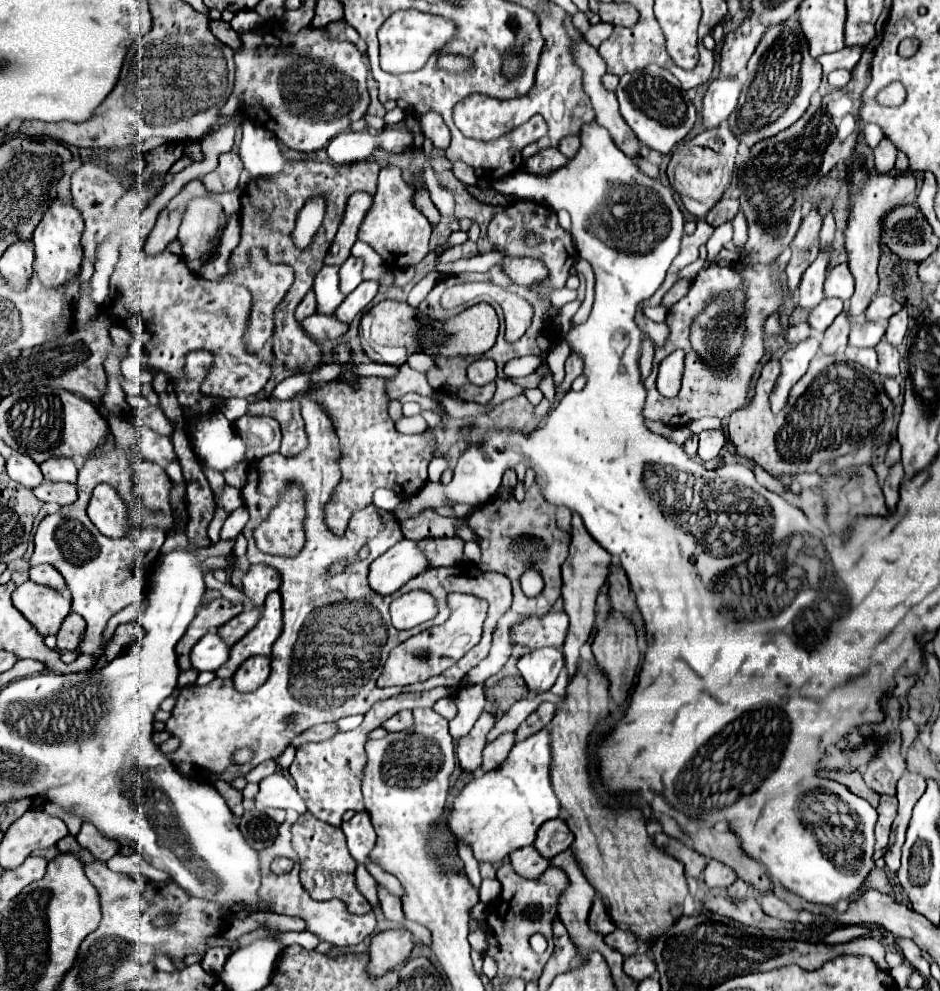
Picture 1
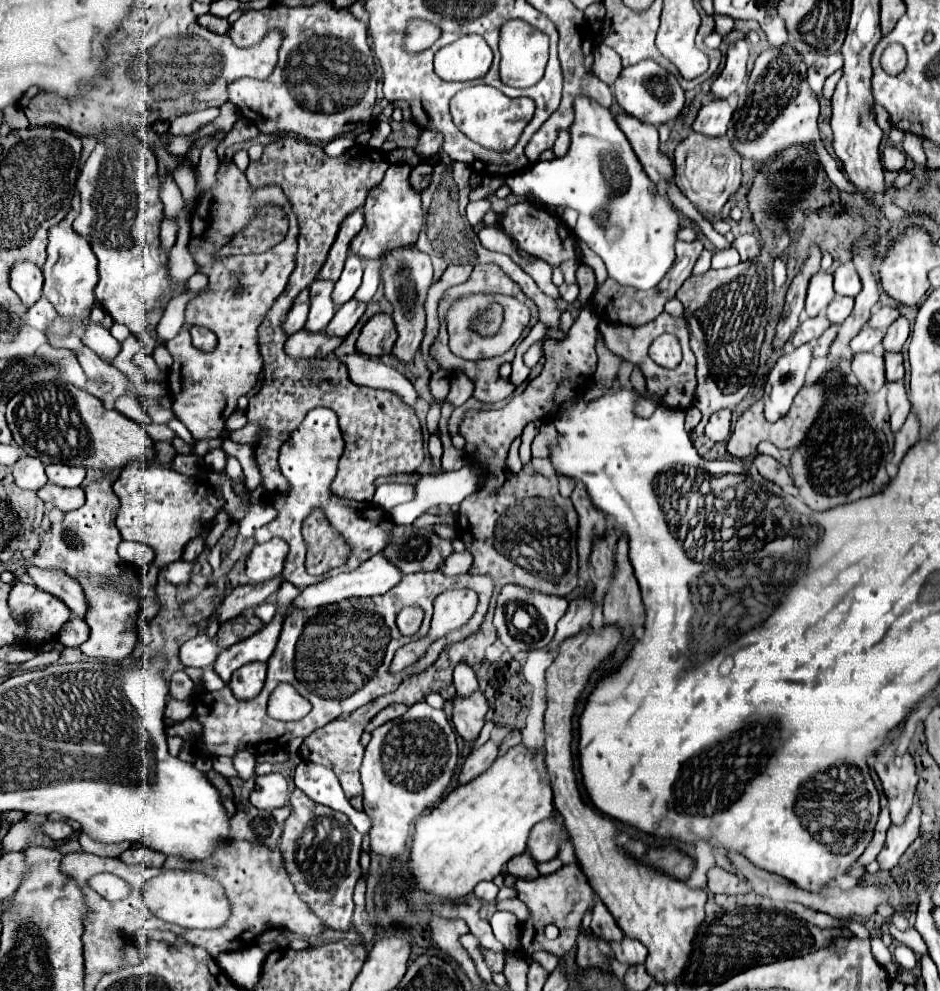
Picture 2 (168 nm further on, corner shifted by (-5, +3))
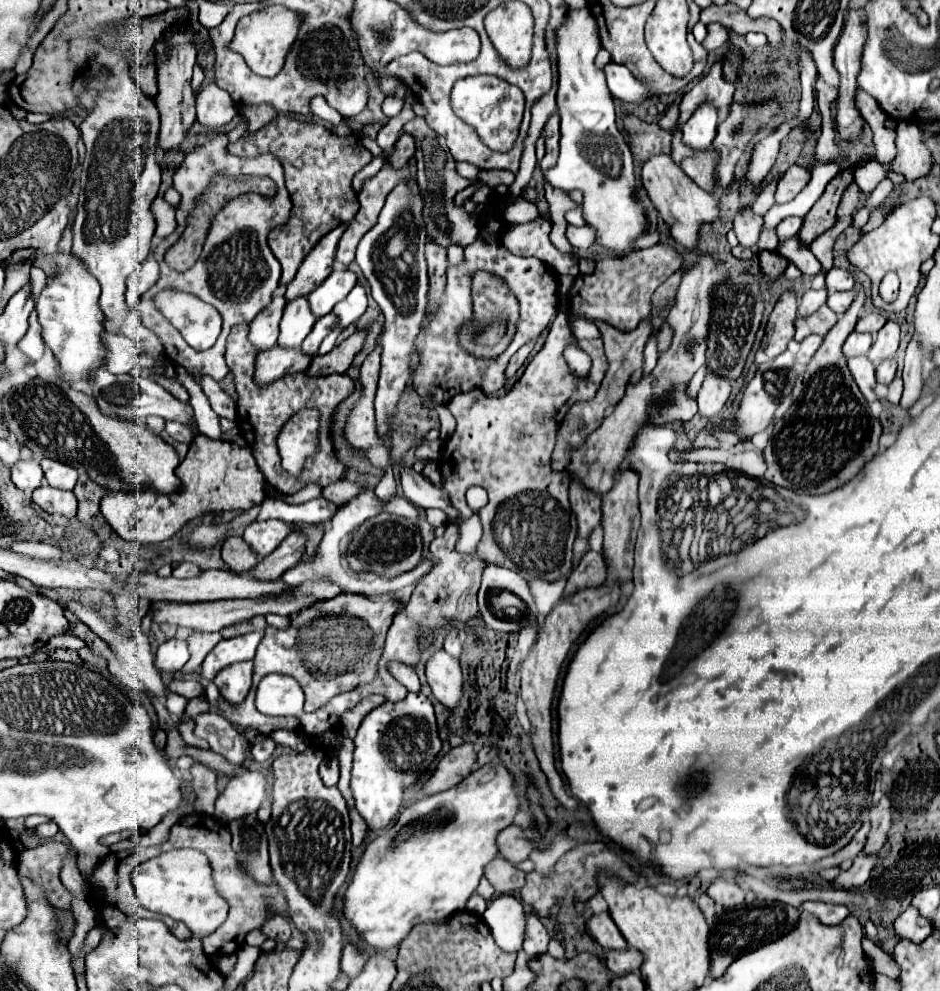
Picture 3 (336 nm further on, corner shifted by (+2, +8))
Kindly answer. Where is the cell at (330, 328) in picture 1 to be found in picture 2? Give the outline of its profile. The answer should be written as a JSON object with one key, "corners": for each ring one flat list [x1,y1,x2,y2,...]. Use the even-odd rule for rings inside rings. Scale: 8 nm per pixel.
{"corners":[[305,328,295,332,295,336,289,336,285,352,293,358,299,356,329,356,339,344,343,342,341,336,327,336,325,332,307,332]]}

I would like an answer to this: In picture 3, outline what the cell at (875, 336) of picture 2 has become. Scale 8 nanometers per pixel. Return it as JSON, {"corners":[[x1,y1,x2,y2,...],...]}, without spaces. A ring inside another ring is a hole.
{"corners":[[852,331,842,347,842,353,850,359,850,357,856,357,856,355,866,355,870,351,870,345,872,345,872,337,868,333,858,333,858,331]]}

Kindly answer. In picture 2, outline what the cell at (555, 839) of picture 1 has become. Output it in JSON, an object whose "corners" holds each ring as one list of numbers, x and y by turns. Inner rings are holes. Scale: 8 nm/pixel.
{"corners":[[549,818,539,822,529,836,529,852,537,862,547,862,555,858,561,850,561,844,567,842,565,836,559,836,561,824,557,818]]}

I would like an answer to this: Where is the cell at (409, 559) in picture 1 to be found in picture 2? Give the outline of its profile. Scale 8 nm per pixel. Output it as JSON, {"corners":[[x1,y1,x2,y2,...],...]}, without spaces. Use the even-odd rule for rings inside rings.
{"corners":[[383,552,371,556,367,562,363,562,357,570,353,572,345,572,333,578,325,578,319,584,307,586,295,600,293,606,297,608,315,608,315,606,327,606,327,604,335,604,341,602,345,598,353,598,353,596,379,596,389,592,391,588,395,588,401,582,403,574,399,572,399,568,395,568,395,564,391,564,391,560,387,560,387,556,383,556]]}

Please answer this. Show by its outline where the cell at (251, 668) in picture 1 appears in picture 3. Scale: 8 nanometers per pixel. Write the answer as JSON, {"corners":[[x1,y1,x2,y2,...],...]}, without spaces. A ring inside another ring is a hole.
{"corners":[[252,661,228,665,228,667,224,667,224,669,216,675,216,679,214,679,214,685,218,687,220,695,222,695,228,703,232,703,234,707,240,705,240,703,246,699,248,691,250,691,252,673,254,673,252,669,254,669,254,667,252,667]]}

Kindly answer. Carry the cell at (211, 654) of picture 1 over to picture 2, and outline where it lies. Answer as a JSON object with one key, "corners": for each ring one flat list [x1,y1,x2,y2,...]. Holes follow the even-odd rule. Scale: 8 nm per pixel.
{"corners":[[197,634,195,638,187,640,181,646,181,664,183,666,195,666,195,668,213,666,217,656,219,656,219,646,205,634]]}

